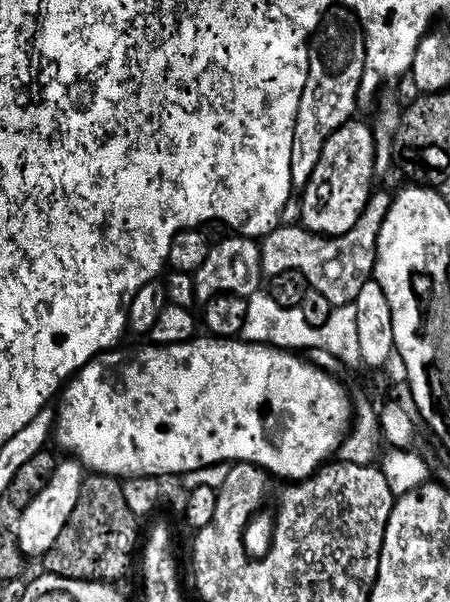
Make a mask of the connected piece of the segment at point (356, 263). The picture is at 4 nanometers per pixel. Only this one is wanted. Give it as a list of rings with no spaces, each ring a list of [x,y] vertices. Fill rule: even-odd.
[[[375,192],[356,227],[339,237],[321,237],[305,227],[289,223],[274,229],[260,241],[265,276],[271,278],[285,273],[299,273],[308,279],[311,290],[317,296],[319,293],[328,304],[353,306],[362,288],[373,278],[374,264],[378,258],[378,236],[390,211],[391,200],[389,192]]]

